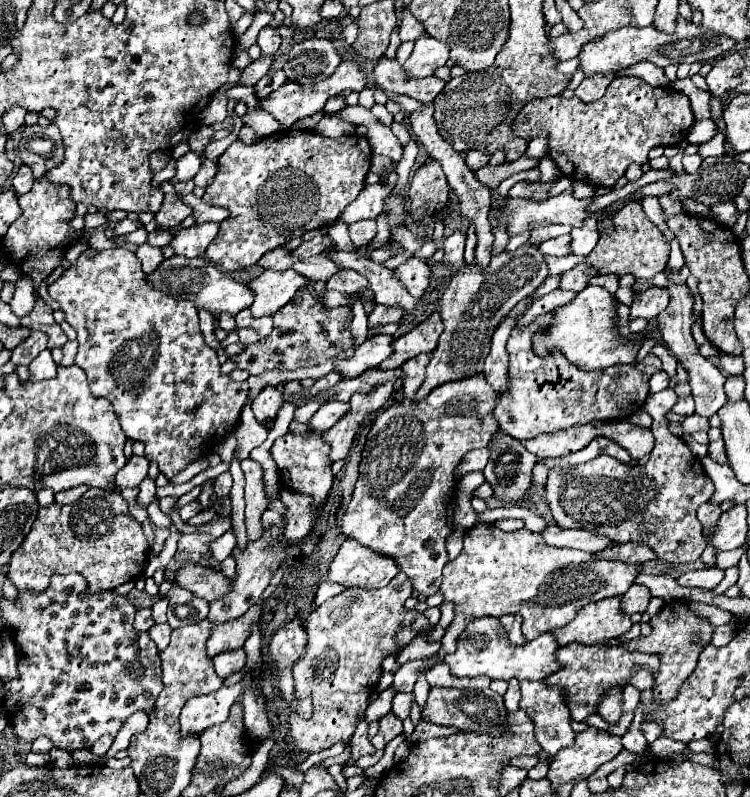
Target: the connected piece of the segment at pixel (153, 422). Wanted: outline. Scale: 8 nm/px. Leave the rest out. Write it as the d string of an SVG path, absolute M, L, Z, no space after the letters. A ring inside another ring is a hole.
M87 248L77 264L49 286L49 296L61 304L67 322L77 332L79 354L75 356L75 364L87 374L93 394L113 404L127 438L143 442L145 458L155 460L165 476L179 474L189 462L209 454L219 444L217 438L225 438L235 430L249 384L233 382L221 374L215 350L203 340L193 302L149 288L143 282L143 272L133 252L125 248L95 252Z

